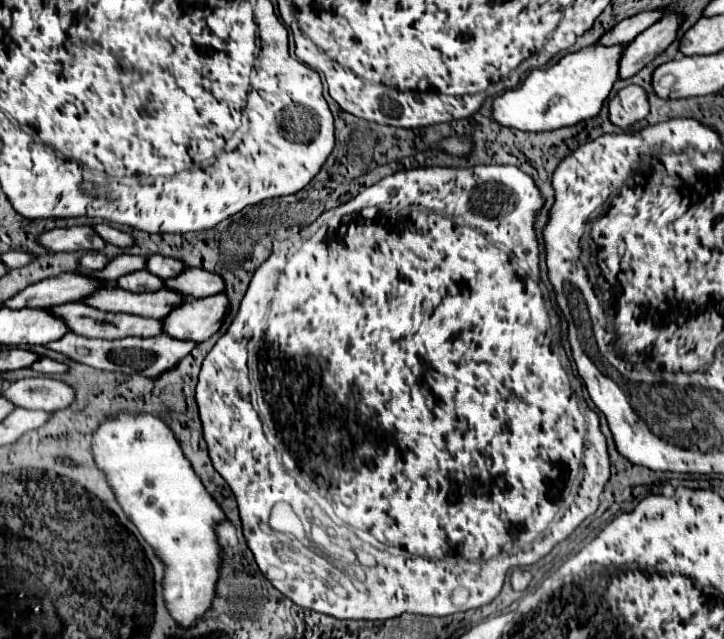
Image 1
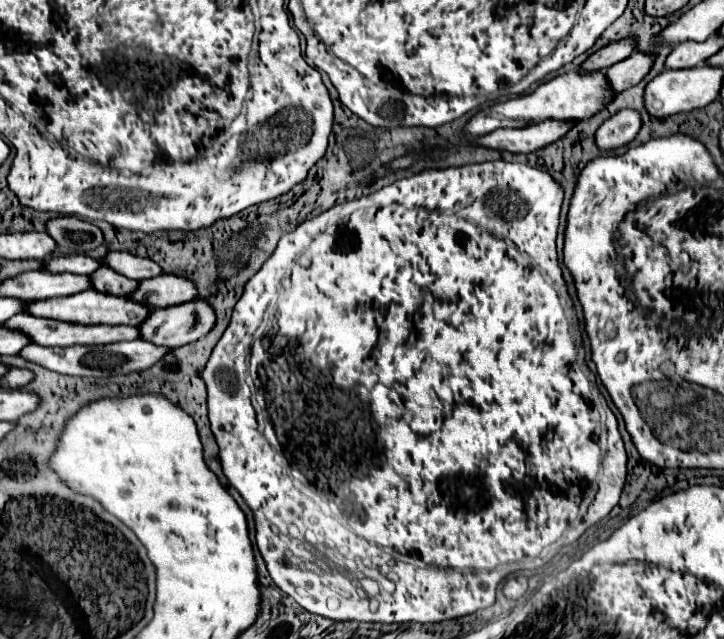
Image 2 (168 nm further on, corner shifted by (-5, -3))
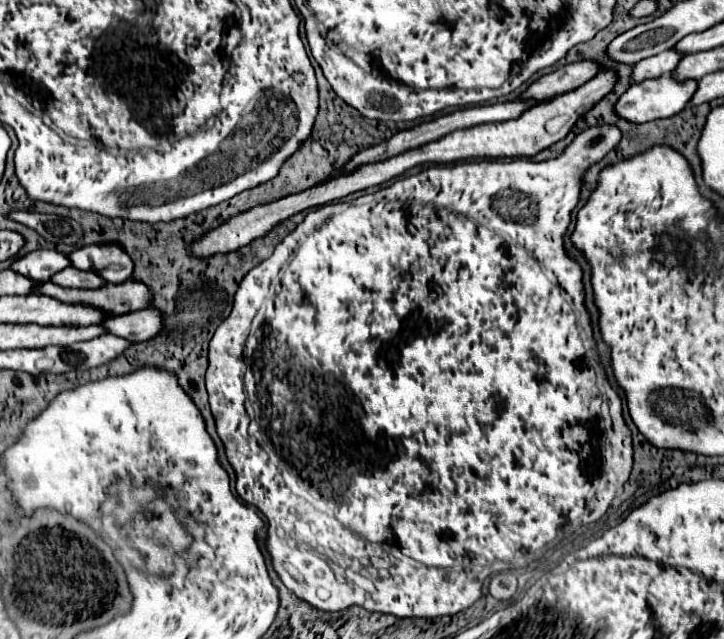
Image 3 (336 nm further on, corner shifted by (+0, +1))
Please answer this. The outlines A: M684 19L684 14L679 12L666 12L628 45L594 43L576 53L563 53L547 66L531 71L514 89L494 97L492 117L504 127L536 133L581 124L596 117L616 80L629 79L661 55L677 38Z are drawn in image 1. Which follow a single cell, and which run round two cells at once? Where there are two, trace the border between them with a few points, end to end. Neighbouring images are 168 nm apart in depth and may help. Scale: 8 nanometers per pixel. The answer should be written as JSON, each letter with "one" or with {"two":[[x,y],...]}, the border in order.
{"A":{"two":[[625,46],[619,60],[619,77]]}}

